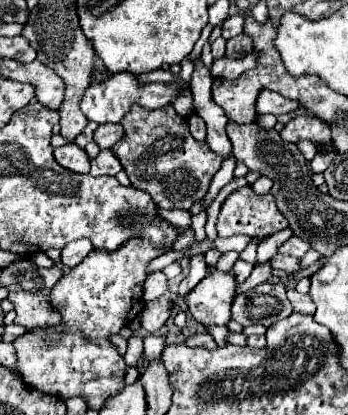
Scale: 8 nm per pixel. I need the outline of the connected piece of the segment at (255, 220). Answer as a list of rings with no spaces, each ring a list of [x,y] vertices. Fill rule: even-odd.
[[[244,186],[226,198],[216,228],[220,238],[230,238],[234,234],[268,238],[288,228],[288,222],[278,212],[272,194],[258,196],[250,186]]]

